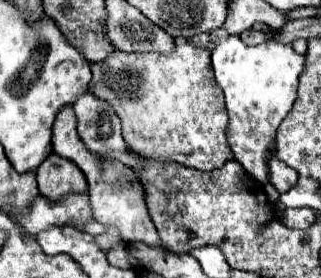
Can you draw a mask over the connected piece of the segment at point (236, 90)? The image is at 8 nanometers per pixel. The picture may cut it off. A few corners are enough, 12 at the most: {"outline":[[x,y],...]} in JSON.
{"outline":[[277,41],[215,45],[231,151],[267,185],[305,63]]}

